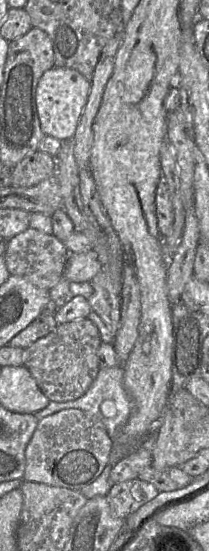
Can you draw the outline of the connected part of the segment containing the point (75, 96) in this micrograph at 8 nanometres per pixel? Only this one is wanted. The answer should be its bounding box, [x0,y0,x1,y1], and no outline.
[36,67,90,140]

